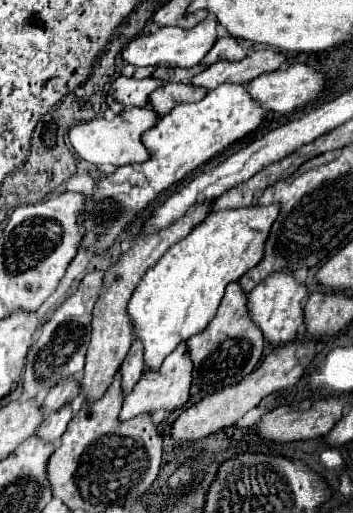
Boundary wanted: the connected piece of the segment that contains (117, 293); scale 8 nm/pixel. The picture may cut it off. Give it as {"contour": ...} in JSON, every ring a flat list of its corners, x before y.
{"contour":[[203,205,201,209,193,209,193,213,189,213,187,217,187,229,185,229,185,217,181,217,181,221,177,221,177,225,169,225,169,229,163,229,161,233,155,235,147,235,147,237,137,237,133,247,121,255,121,259,107,269,105,273,105,285,103,291,99,295,99,301,93,309,93,335,91,335,91,343,87,349,87,361,85,361,85,371,83,377,79,379,79,385,85,393,85,401,97,401,99,397,103,397,103,393,107,391,107,387,111,385,115,373,119,371,131,343,133,343,133,335,129,333,129,319,125,317,125,305,129,303,129,297,133,295,137,283,143,279,143,275,157,263,157,259,175,243,179,243,185,235,189,235,189,231,199,225,207,213,209,213,209,205]]}

